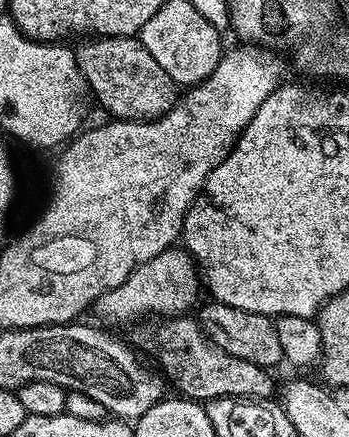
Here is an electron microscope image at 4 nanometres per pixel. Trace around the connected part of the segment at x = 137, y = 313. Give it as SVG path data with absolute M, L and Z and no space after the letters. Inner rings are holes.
M172 248L161 252L161 256L153 256L153 260L137 267L120 286L100 296L94 304L93 314L100 318L100 323L108 322L103 323L108 327L118 322L131 324L148 316L183 316L198 300L199 290L201 294L201 274L195 259L186 249Z

